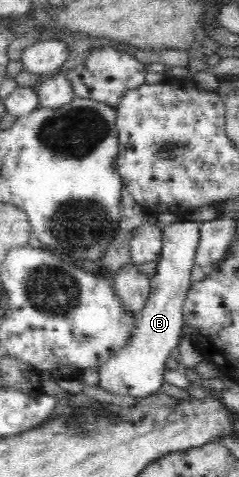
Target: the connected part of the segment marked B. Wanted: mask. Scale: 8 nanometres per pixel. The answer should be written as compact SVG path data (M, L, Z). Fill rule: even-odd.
M194 220L177 221L162 229L163 248L158 257L157 271L150 279L150 293L146 305L140 311L133 337L125 349L116 351L99 368L98 387L116 395L148 397L159 391L164 382L166 361L172 359L172 349L180 343L184 320L186 295L191 287L190 273L194 265L200 230Z

